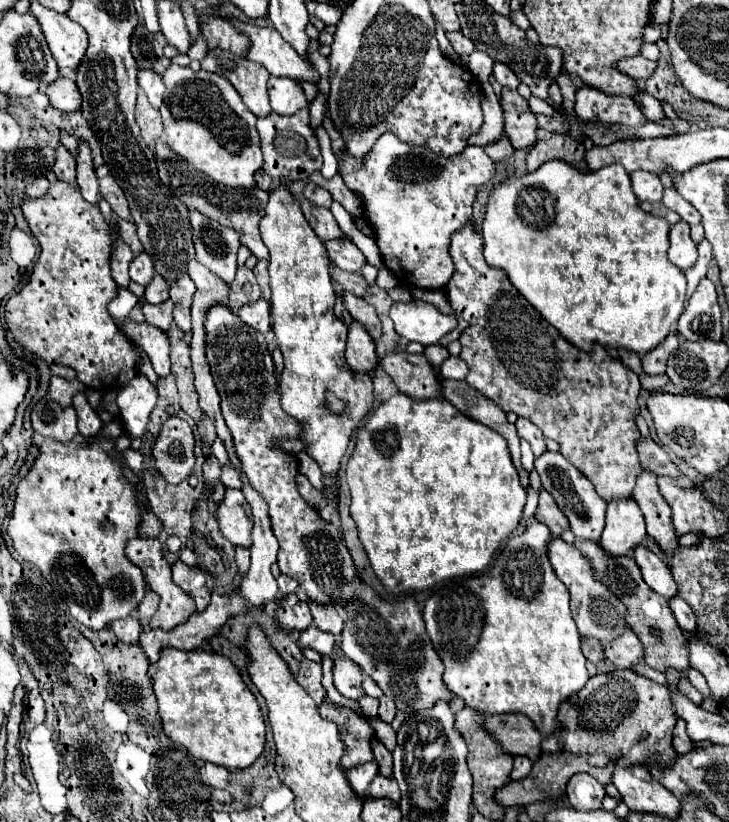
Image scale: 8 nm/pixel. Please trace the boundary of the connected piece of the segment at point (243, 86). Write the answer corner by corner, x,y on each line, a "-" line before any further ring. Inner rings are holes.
217,50
207,54
207,58
201,62
201,68
227,78
239,92
243,104
255,116
271,114
267,96
269,72
265,72
261,64
253,64
251,60
237,60
237,56
229,56
229,52

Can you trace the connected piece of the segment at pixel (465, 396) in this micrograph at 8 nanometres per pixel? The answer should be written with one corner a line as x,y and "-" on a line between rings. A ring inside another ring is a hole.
449,380
449,382
439,382
439,384
441,384
443,398
449,400
457,410
461,410
465,416
469,416
481,424
487,424
489,428
493,428
495,432
499,432
507,440
513,462
515,462
519,476
521,476
521,484
527,488
529,474
521,466
519,436
515,432
515,426
507,422
505,412
497,404
493,404
493,400
483,396
481,392
477,392
475,388
469,388
469,384
465,380

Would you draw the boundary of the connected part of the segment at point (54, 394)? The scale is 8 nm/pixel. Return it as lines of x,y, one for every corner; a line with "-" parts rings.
53,376
53,378
51,378
51,384
49,384
49,396
51,396
53,400
57,400
63,408
65,408
65,406
71,406
73,396
75,396
77,392
81,392
81,390
85,390
85,384
81,384
79,380
69,382
69,380
59,378
59,376

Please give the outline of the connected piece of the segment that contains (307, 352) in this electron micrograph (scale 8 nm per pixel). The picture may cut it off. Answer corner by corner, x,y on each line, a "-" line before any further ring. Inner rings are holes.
279,184
271,192
261,220
261,236
269,248
271,328
285,360
279,378
281,408
301,424
299,440
307,444
305,452
321,466
323,492
333,492
339,498
339,462
347,450
351,432
361,426
371,410
373,382
367,372
353,372
347,364
347,326
333,314
335,290
329,276
331,262
323,242
305,220
299,202
287,192
287,184
-
325,392
333,392
343,400
343,412
333,414
327,408

